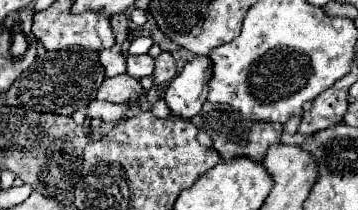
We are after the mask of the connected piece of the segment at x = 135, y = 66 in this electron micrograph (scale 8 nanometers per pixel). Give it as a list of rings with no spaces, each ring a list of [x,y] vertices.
[[[144,54],[144,56],[128,56],[126,64],[128,64],[126,72],[130,76],[134,76],[136,80],[140,80],[144,76],[150,76],[154,72],[154,60],[148,54]]]

